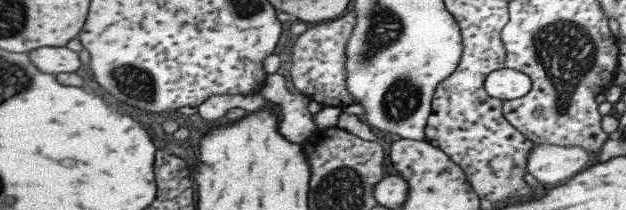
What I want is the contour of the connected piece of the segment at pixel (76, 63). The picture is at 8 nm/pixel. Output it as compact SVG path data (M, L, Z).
M39 48L29 54L31 58L35 58L39 70L47 74L77 72L81 68L79 54L69 48Z

